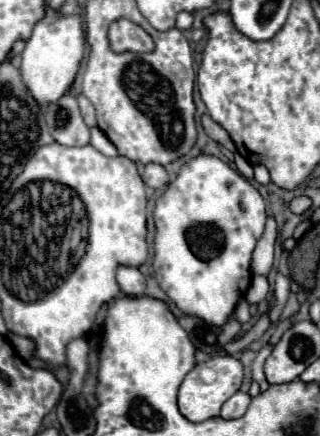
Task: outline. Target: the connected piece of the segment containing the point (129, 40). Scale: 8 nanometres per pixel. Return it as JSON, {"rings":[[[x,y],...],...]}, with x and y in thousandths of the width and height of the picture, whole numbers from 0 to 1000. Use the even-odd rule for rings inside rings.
{"rings":[[[372,44],[341,67],[347,112],[359,122],[384,117],[478,117],[478,89],[416,48]]]}

